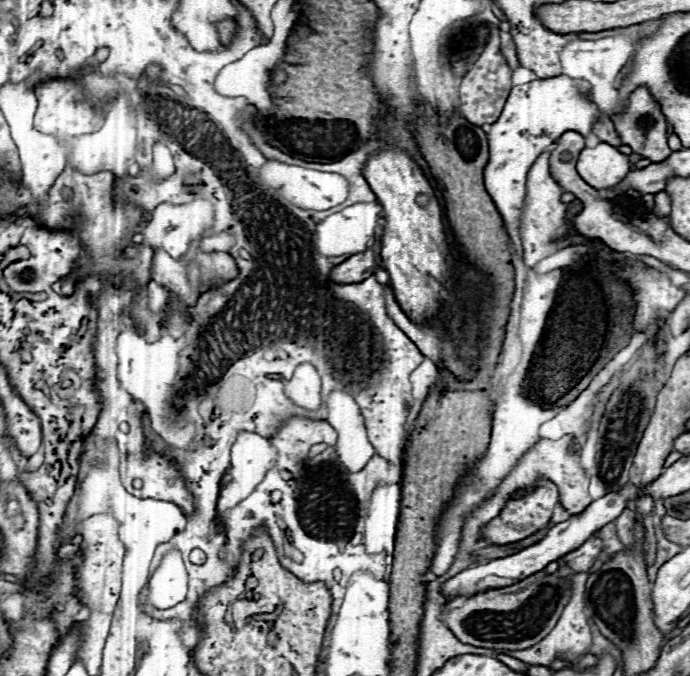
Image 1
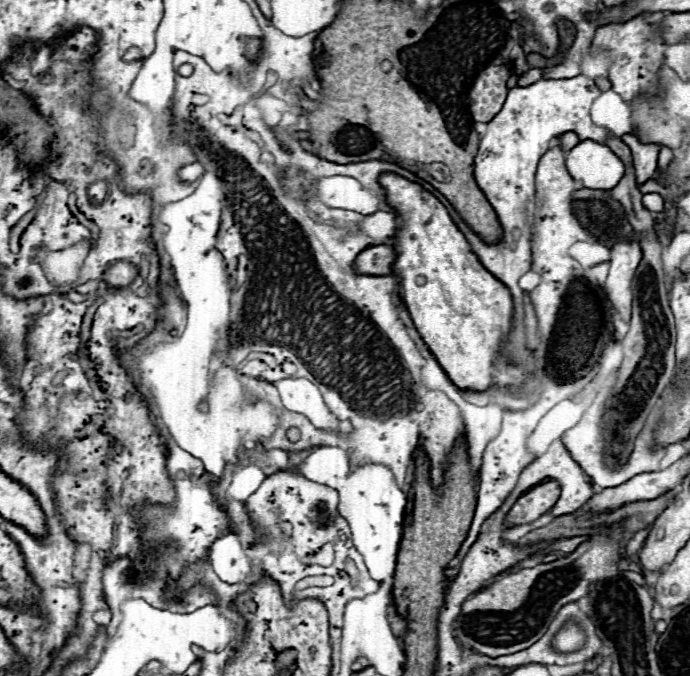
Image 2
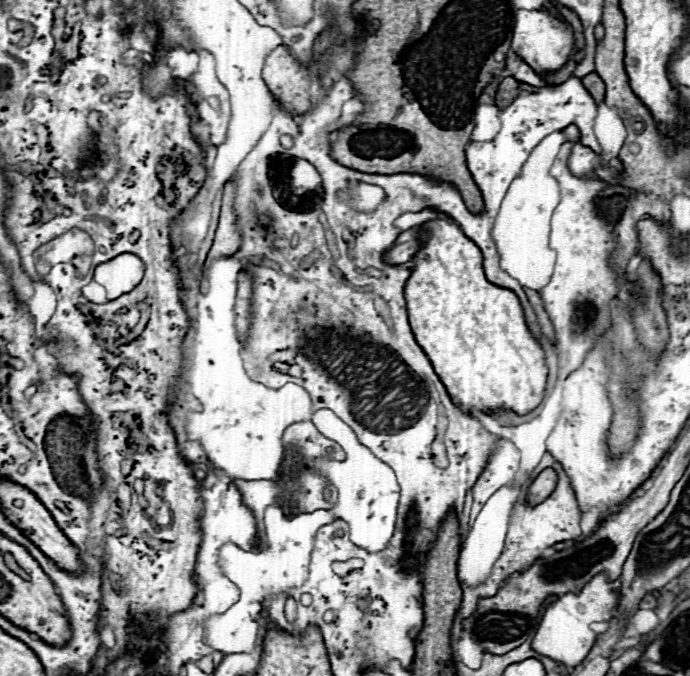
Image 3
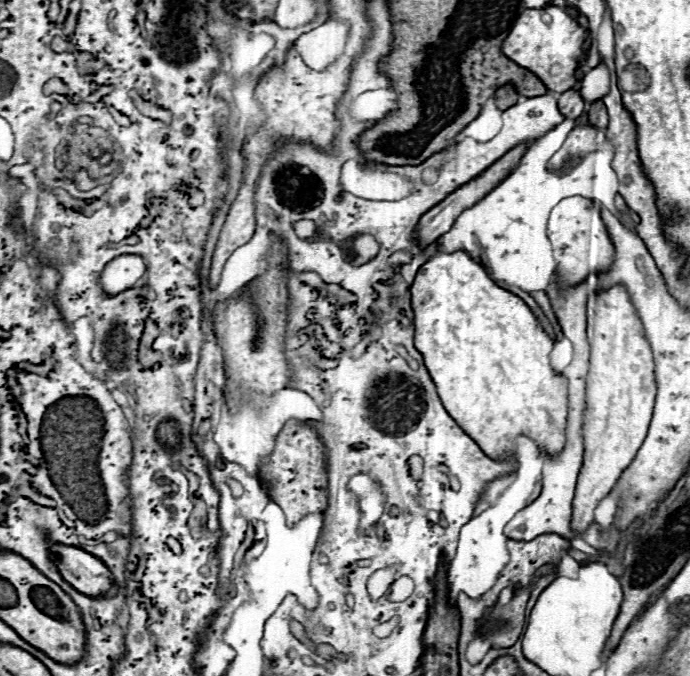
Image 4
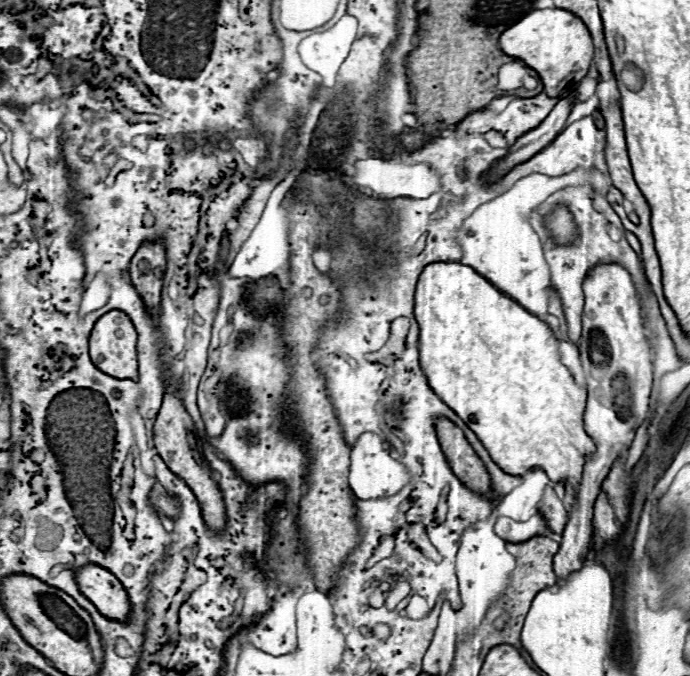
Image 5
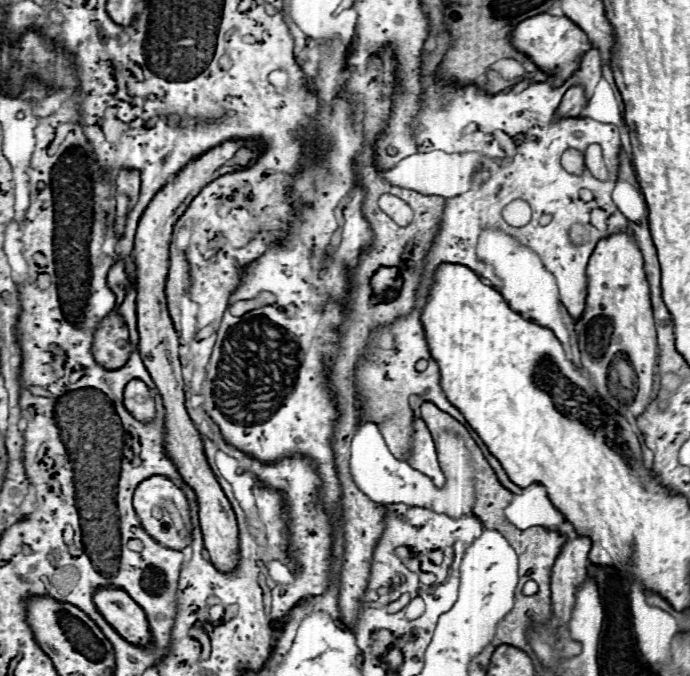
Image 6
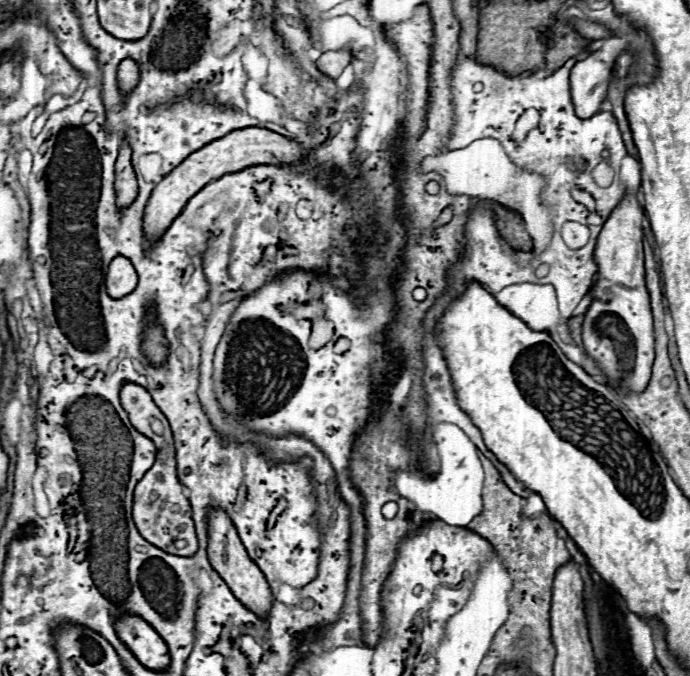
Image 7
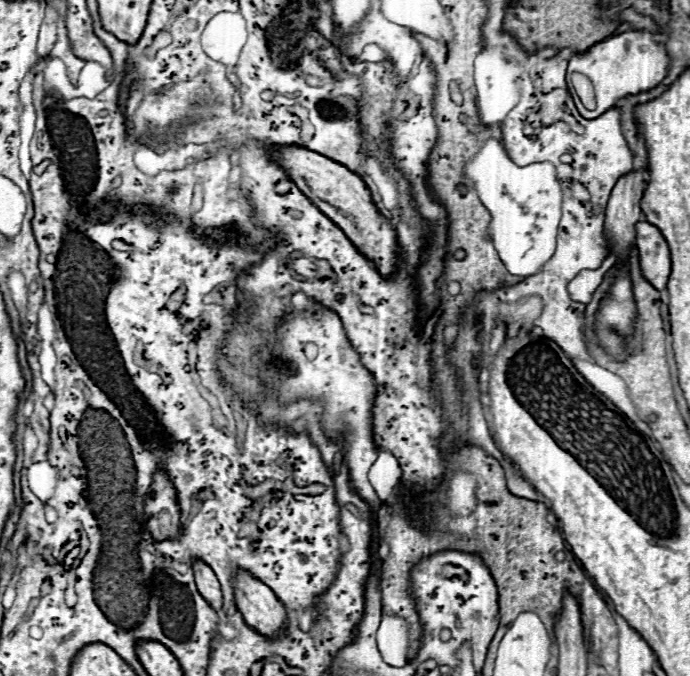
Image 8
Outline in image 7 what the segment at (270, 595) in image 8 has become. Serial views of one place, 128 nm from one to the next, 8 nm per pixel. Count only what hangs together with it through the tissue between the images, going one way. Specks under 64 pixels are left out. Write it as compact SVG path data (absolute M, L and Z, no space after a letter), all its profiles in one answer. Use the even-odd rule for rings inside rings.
M210 508L208 510L208 558L210 558L212 568L232 588L232 592L236 594L236 598L246 608L250 608L252 612L256 612L256 614L260 614L264 618L268 614L270 602L272 602L268 582L266 582L264 574L258 570L258 566L248 558L246 548L242 546L240 536L238 536L238 532L236 532L230 516L222 508Z

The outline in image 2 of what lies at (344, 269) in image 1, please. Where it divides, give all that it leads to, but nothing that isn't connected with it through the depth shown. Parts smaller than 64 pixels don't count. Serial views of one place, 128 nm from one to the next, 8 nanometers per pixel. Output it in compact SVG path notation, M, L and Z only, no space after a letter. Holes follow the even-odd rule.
M370 246L356 256L354 270L358 270L358 274L390 274L394 256L392 246Z

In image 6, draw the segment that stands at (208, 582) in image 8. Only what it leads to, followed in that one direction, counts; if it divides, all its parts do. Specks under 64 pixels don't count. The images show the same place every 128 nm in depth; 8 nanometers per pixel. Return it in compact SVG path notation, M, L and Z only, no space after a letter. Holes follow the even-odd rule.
M152 476L152 478L144 480L144 482L136 488L136 492L134 492L134 508L136 508L136 514L138 514L138 518L140 518L142 526L144 526L144 530L146 530L150 536L154 536L158 542L162 542L162 544L166 544L166 546L170 546L170 548L174 548L174 550L182 550L184 546L188 546L188 544L192 542L190 534L182 536L182 528L180 528L180 524L178 524L178 522L182 522L184 528L190 532L190 524L188 524L188 512L190 512L190 510L188 510L188 502L186 502L186 498L184 498L184 492L182 492L170 478L166 478L166 476ZM166 500L172 500L172 502L176 504L180 520L176 520L176 518L166 510Z

